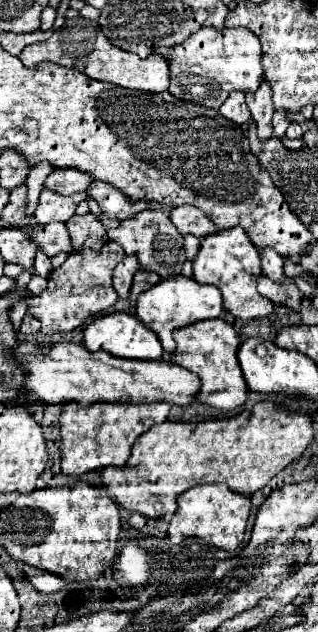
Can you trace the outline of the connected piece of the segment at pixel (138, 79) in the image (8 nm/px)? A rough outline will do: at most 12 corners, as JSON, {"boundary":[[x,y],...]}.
{"boundary":[[74,17],[20,61],[76,67],[118,87],[168,91],[164,55],[110,45],[96,21]]}

